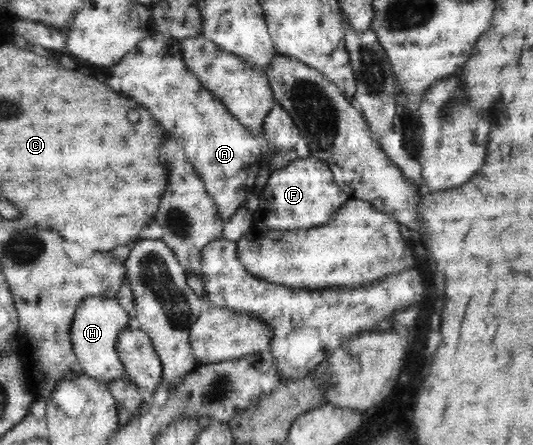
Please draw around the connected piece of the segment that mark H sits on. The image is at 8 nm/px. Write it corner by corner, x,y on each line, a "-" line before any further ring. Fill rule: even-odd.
93,295
85,297
79,303
70,336
73,351
85,375
106,383
125,377
125,368
116,347
119,335
129,328
129,317
121,302
117,302
112,296

